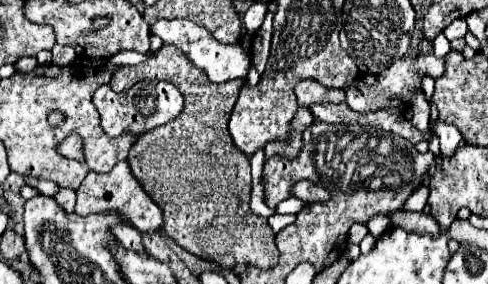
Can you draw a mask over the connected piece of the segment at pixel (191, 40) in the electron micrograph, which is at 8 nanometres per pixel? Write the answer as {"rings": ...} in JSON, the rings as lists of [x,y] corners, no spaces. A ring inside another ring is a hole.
{"rings":[[[165,18],[155,20],[151,24],[151,34],[157,34],[165,44],[173,44],[181,52],[185,52],[197,68],[207,72],[211,82],[227,82],[233,78],[245,78],[247,76],[249,60],[243,54],[241,44],[221,44],[203,26],[199,26],[191,20],[165,20]]]}

